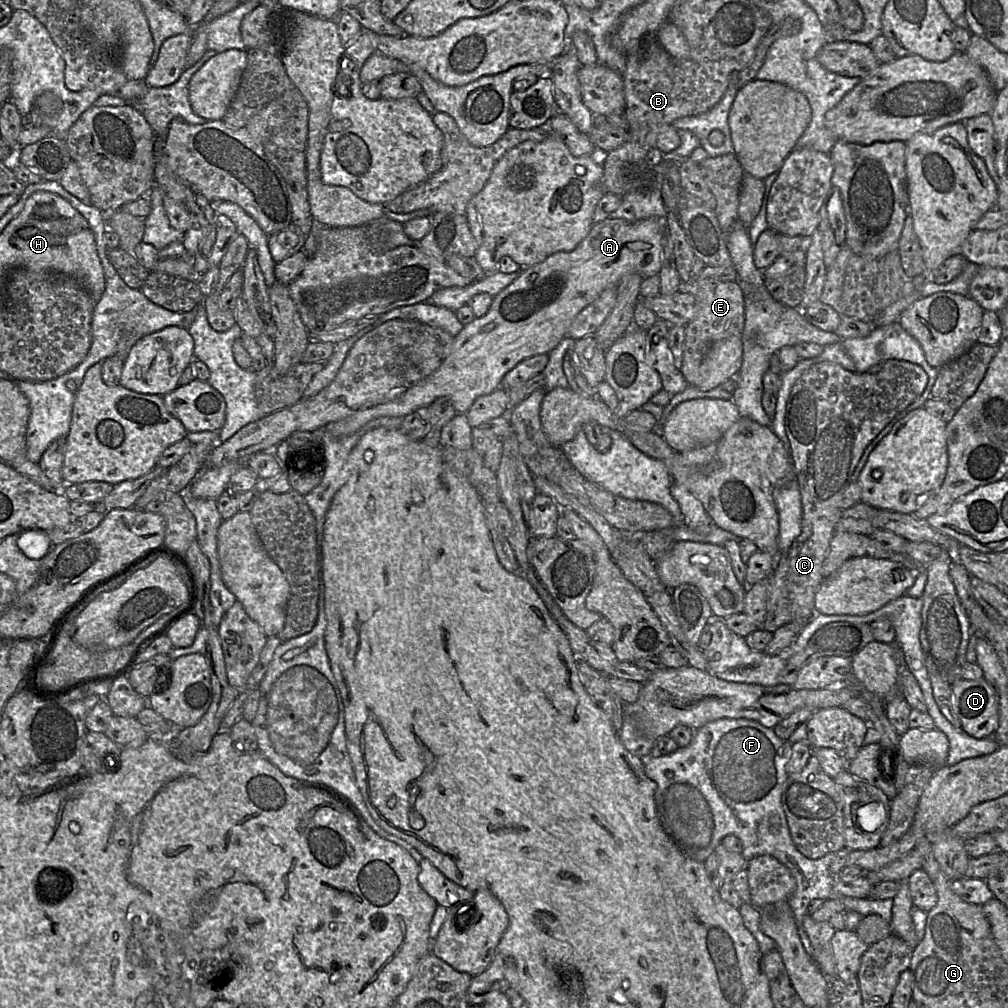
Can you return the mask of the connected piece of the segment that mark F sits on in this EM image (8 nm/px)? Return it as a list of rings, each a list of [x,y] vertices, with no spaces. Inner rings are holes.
[[[721,718],[706,723],[701,728],[695,729],[692,740],[685,747],[679,747],[674,752],[668,755],[660,755],[658,757],[652,757],[645,759],[644,771],[648,778],[653,780],[657,784],[657,789],[654,794],[654,800],[656,804],[657,816],[659,823],[664,830],[665,834],[669,837],[675,847],[682,852],[685,856],[699,861],[704,862],[707,857],[714,852],[715,848],[721,843],[722,839],[727,835],[734,835],[738,837],[742,843],[741,854],[745,858],[746,862],[759,855],[770,855],[784,864],[790,871],[791,875],[795,879],[796,886],[788,898],[788,903],[793,911],[795,924],[799,936],[806,936],[806,932],[803,928],[803,918],[808,913],[808,904],[813,899],[841,899],[844,903],[845,912],[856,911],[863,917],[869,914],[878,914],[886,922],[890,923],[892,920],[892,908],[893,899],[871,899],[871,898],[855,898],[849,896],[842,896],[834,889],[834,881],[837,875],[833,875],[829,870],[830,863],[835,859],[836,853],[828,853],[825,856],[818,859],[809,859],[805,857],[801,852],[798,851],[790,835],[788,824],[786,821],[785,813],[781,804],[781,796],[783,791],[783,785],[787,779],[786,764],[791,755],[791,745],[788,740],[783,740],[778,737],[772,728],[767,728],[760,724],[758,721],[749,720],[744,718]]]

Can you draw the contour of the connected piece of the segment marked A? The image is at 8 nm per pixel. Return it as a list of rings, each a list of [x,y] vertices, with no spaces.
[[[655,217],[635,222],[620,218],[606,218],[593,224],[589,233],[573,250],[555,252],[540,263],[521,268],[518,277],[493,297],[488,312],[482,317],[475,317],[454,337],[449,355],[434,373],[397,398],[332,422],[323,429],[335,438],[349,436],[374,419],[405,417],[421,407],[430,406],[436,399],[443,396],[451,399],[457,413],[466,414],[478,397],[488,395],[501,387],[503,377],[519,362],[535,355],[549,354],[567,335],[568,328],[575,317],[594,302],[606,288],[617,286],[624,275],[638,273],[643,278],[659,275],[665,233],[663,219]]]

